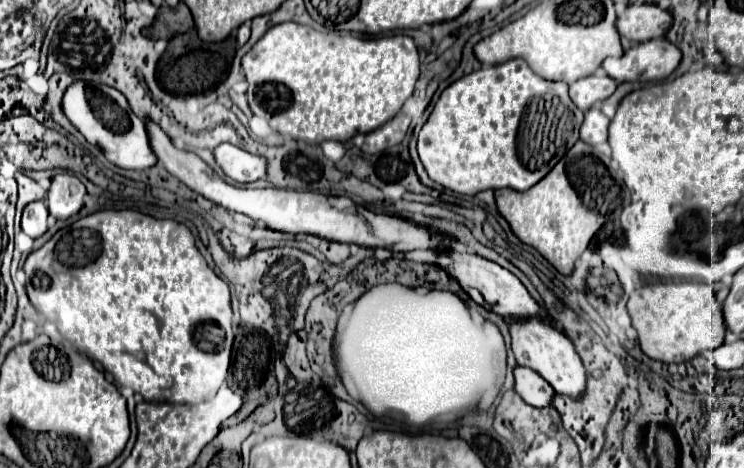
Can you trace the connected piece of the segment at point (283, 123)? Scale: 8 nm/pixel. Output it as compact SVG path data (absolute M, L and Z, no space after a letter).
M289 21L271 27L243 57L241 65L249 83L249 107L253 115L267 119L273 131L307 143L323 143L327 139L349 141L357 133L375 131L399 113L419 79L419 49L407 35L365 39L321 33Z

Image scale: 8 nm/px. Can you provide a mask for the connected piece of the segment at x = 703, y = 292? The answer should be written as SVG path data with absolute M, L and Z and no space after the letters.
M699 281L643 285L629 297L627 311L639 333L641 351L663 363L683 363L707 349L715 349L723 343L727 331L721 303L709 285Z

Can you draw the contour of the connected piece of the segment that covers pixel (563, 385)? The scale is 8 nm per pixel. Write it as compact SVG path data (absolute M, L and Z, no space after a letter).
M525 319L523 323L511 323L507 321L509 331L511 331L511 347L515 353L515 359L521 367L529 367L535 373L539 373L559 395L571 397L571 399L581 399L587 389L587 375L585 375L585 365L575 351L575 345L555 331L549 323L549 319Z

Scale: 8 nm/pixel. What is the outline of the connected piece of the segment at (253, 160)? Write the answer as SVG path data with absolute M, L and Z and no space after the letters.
M221 143L215 149L215 159L225 171L225 175L235 179L237 183L253 183L257 179L267 177L269 163L265 157L247 153L231 143Z

